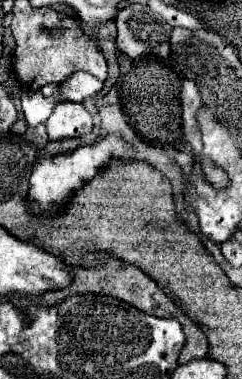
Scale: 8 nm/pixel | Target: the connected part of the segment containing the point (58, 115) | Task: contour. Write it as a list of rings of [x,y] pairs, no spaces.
[[[57,103],[47,119],[47,133],[51,141],[83,137],[93,131],[93,117],[81,103]]]

